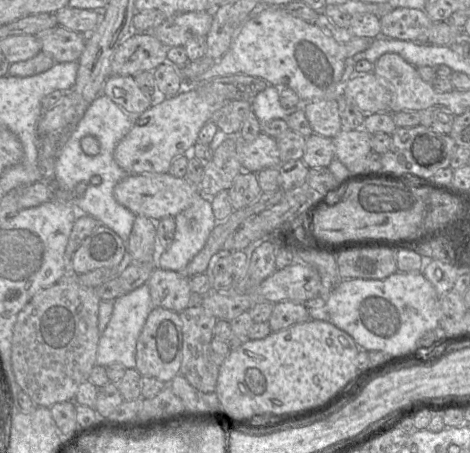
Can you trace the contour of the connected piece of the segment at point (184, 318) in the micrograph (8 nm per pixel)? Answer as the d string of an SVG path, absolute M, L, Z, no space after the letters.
M201 305L188 307L179 314L182 322L183 357L180 368L186 380L199 392L215 392L219 366L212 361L211 342L217 318L208 314Z

